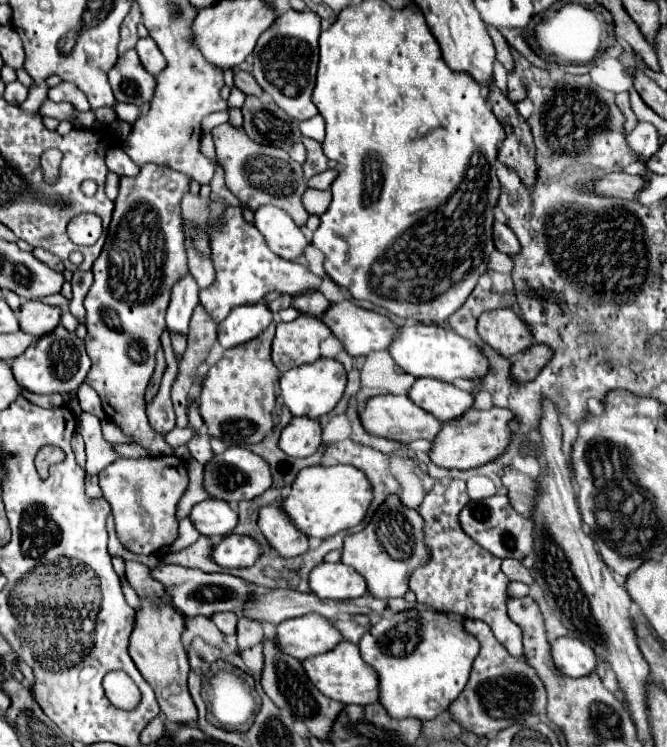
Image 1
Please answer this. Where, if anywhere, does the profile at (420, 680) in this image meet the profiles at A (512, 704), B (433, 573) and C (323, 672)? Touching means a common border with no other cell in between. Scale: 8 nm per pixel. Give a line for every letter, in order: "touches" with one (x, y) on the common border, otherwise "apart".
A: touches (473, 661)
B: touches (440, 611)
C: touches (373, 668)

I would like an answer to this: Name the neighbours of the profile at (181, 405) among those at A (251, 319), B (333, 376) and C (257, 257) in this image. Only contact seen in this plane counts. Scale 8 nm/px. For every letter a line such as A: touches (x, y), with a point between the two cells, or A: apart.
A: touches (216, 333)
B: apart
C: touches (208, 313)

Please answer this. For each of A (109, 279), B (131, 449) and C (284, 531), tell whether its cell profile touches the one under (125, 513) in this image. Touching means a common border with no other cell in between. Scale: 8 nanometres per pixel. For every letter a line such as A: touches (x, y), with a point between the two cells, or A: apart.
A: touches (162, 455)
B: touches (136, 458)
C: apart

